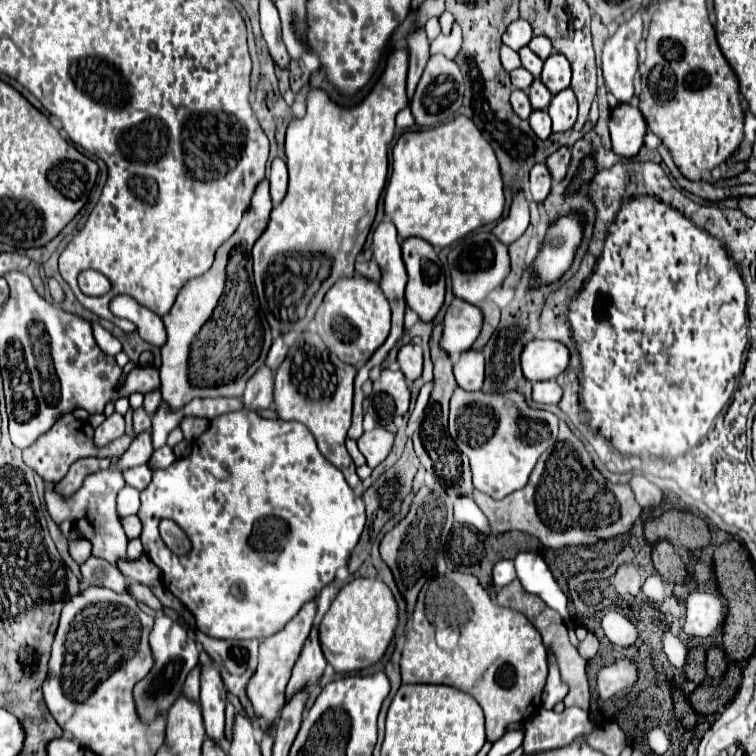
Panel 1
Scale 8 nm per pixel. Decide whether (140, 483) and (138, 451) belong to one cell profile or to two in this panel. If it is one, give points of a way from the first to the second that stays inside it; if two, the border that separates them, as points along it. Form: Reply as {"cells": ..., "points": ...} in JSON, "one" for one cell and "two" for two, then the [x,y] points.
{"cells":"two","points":[[122,471],[126,470],[127,468],[134,468],[137,466],[142,466],[143,464],[148,464]]}

